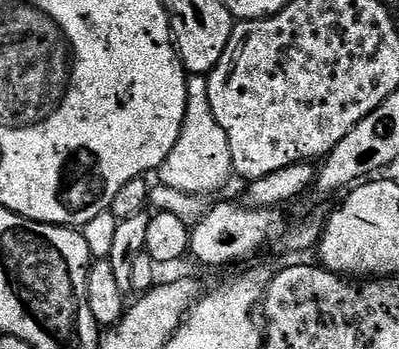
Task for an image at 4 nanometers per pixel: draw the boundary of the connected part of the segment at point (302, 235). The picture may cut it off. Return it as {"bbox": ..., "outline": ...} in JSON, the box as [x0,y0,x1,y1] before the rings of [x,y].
{"bbox":[189,201,323,265],"outline":[[[221,201],[204,210],[201,218],[192,226],[189,235],[189,253],[201,265],[229,265],[232,261],[245,261],[268,245],[282,245],[301,253],[318,244],[323,232],[320,224],[301,221],[298,225],[288,225],[280,208],[254,209],[248,203],[236,205],[233,201]]]}

